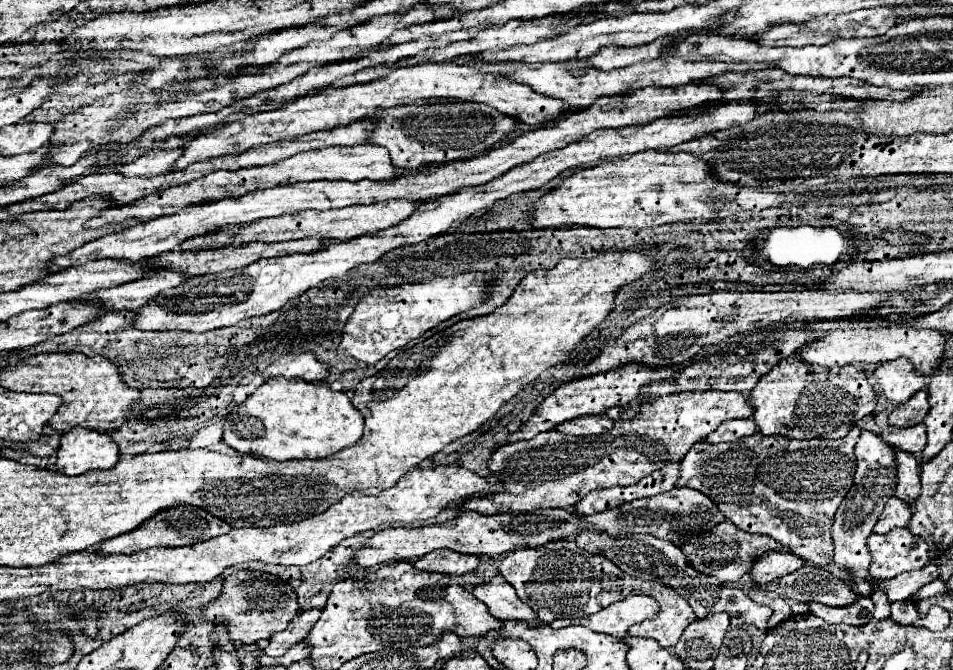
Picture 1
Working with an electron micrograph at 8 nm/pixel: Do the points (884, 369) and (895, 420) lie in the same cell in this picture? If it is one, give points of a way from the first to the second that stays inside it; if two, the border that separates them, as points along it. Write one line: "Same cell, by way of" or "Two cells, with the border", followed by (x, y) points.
Two cells, with the border (895, 406), (907, 402), (914, 394), (916, 394), (916, 392), (925, 389)

